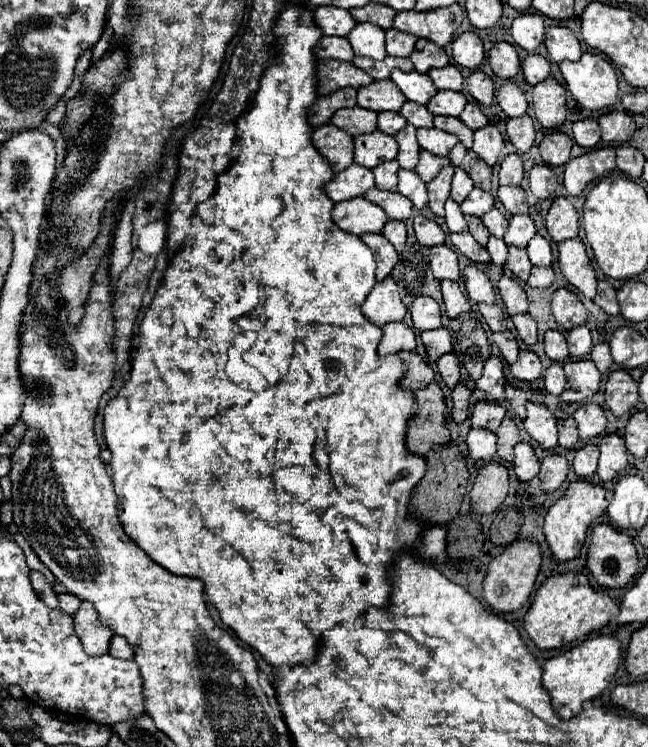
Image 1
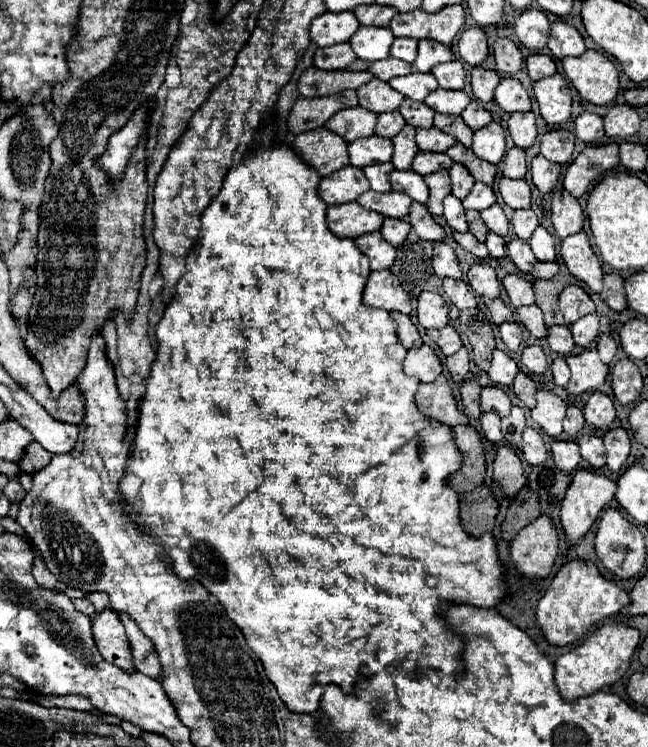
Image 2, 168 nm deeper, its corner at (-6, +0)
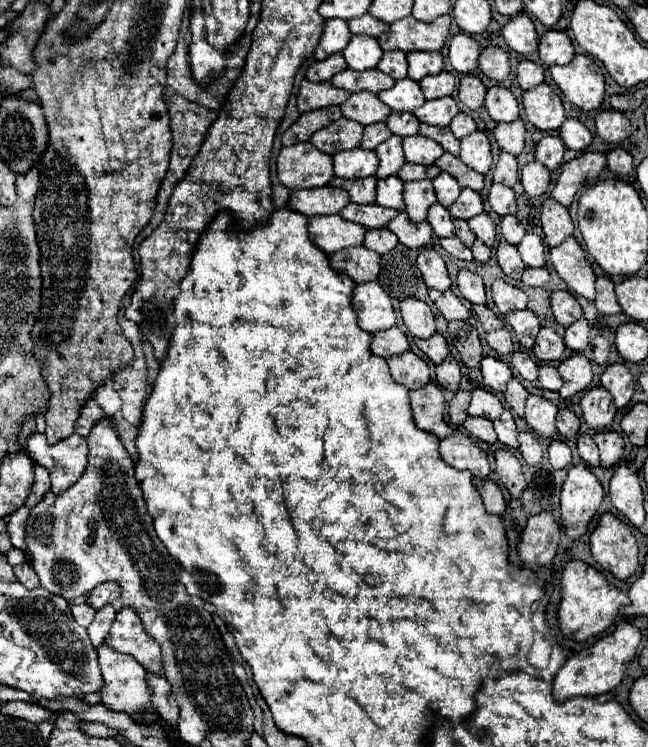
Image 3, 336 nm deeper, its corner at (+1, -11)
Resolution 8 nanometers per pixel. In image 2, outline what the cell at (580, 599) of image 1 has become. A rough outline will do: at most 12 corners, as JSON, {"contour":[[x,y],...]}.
{"contour":[[595,562],[559,568],[539,600],[551,644],[581,640],[629,594]]}

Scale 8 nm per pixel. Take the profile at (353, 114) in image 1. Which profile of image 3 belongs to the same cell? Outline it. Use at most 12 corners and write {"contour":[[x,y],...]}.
{"contour":[[342,117],[310,141],[334,155],[360,147],[364,127]]}

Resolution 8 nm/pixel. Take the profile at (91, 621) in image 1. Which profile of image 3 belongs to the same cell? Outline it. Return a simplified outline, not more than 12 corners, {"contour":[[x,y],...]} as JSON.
{"contour":[[104,641],[102,703],[156,719],[144,667]]}

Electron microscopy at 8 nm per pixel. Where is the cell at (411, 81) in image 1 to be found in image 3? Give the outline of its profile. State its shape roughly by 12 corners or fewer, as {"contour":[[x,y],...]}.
{"contour":[[400,79],[378,97],[396,111],[424,105],[422,89],[412,79]]}

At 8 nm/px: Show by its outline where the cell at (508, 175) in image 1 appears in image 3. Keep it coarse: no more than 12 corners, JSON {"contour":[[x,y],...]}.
{"contour":[[502,151],[494,183],[512,187],[518,181],[516,157]]}

